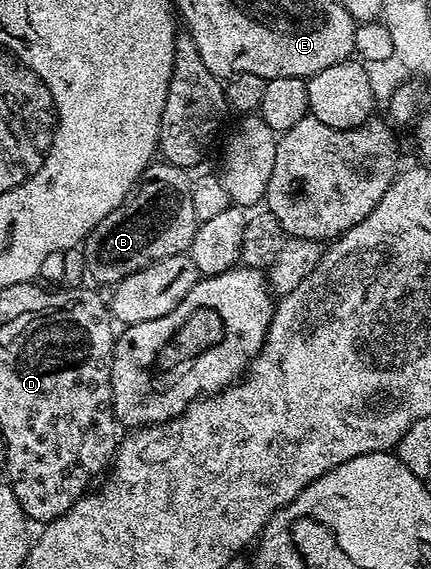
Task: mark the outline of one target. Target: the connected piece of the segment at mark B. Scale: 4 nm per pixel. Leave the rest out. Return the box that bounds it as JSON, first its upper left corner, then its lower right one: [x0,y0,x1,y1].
[83,162,197,286]

